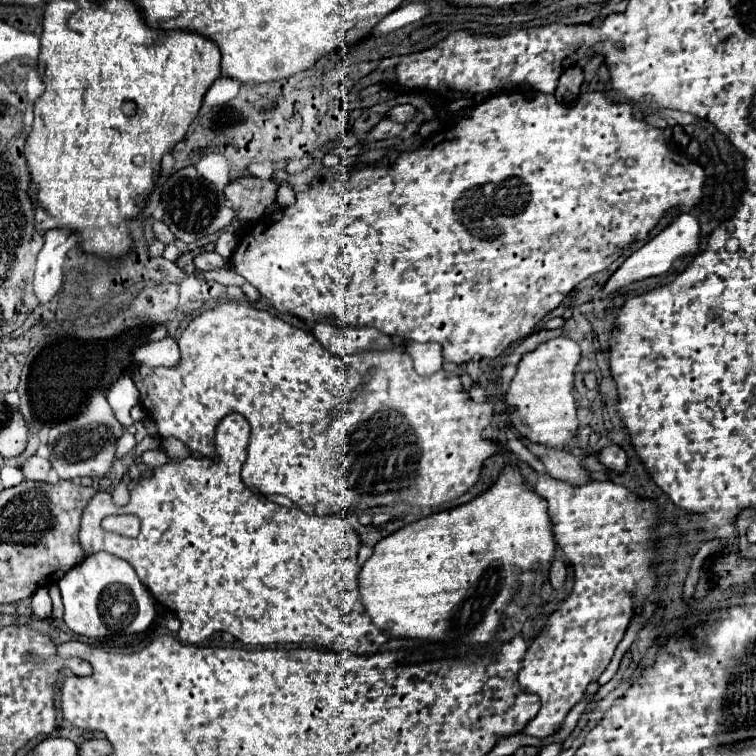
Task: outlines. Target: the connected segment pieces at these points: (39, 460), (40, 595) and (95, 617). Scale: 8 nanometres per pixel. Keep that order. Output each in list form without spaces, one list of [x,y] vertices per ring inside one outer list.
[[[37,455],[29,457],[29,459],[23,463],[23,467],[21,467],[23,477],[25,477],[25,479],[31,479],[31,481],[45,481],[49,469],[51,469],[49,459],[43,459],[43,457],[37,457]]]
[[[39,587],[35,593],[33,593],[33,615],[39,617],[39,619],[49,619],[51,617],[51,597],[47,593],[45,587]]]
[[[105,551],[89,555],[75,569],[69,569],[57,585],[65,605],[63,621],[73,633],[89,639],[143,633],[155,617],[155,601],[149,589],[139,581],[133,567]]]

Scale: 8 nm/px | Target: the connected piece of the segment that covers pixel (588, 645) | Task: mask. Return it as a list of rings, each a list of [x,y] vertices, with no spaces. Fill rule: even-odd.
[[[519,465],[523,479],[529,479],[535,475],[535,487],[533,491],[547,499],[549,503],[549,519],[551,519],[551,531],[555,535],[557,545],[565,551],[567,559],[571,561],[575,569],[575,589],[573,595],[563,601],[561,609],[555,611],[549,619],[545,629],[539,633],[535,641],[531,641],[527,655],[523,659],[521,667],[521,681],[519,685],[541,697],[541,709],[537,717],[525,727],[525,735],[533,737],[549,737],[555,733],[555,727],[563,723],[567,713],[573,705],[577,705],[583,699],[583,693],[589,683],[597,681],[601,673],[607,669],[617,641],[623,639],[625,629],[629,621],[619,627],[619,615],[617,613],[633,613],[633,603],[647,599],[655,589],[655,573],[649,567],[647,561],[651,561],[655,553],[655,543],[649,539],[649,533],[655,529],[657,521],[657,507],[653,501],[637,499],[629,489],[615,485],[611,481],[589,481],[585,485],[569,485],[565,481],[557,481],[549,477],[547,473],[537,473],[535,469],[527,465]]]

